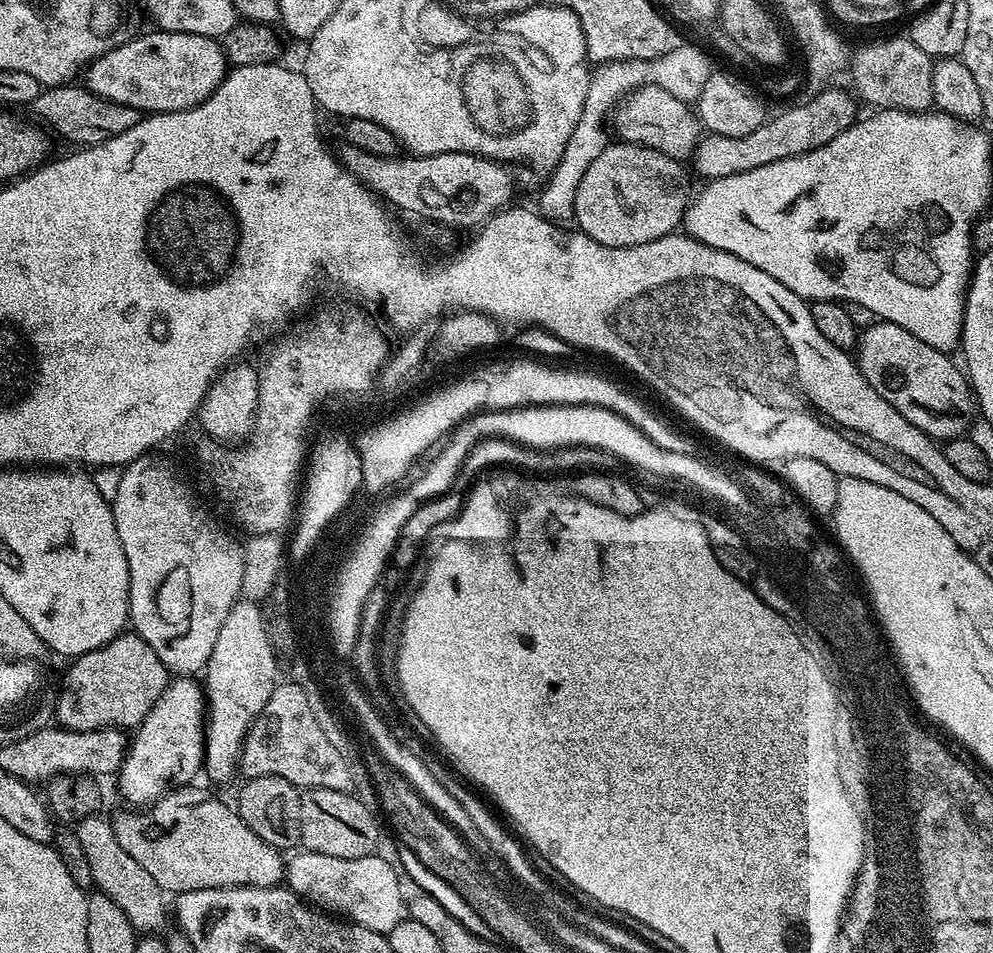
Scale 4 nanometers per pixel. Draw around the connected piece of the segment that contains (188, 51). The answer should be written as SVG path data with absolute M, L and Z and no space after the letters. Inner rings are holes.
M151 30L145 36L133 35L125 44L117 44L103 52L82 72L82 84L98 98L106 98L115 104L130 106L141 114L181 112L202 103L223 82L230 71L230 63L221 48L219 39L202 34L178 34Z

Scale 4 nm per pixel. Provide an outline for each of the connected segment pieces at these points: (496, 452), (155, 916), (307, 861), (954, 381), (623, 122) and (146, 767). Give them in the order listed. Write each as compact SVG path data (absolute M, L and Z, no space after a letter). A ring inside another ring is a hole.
M489 437L481 440L469 449L468 455L457 471L453 489L458 492L467 491L475 481L477 474L487 471L490 466L502 465L514 466L516 470L533 474L532 472L564 472L563 474L575 474L577 472L606 472L611 473L618 461L615 456L603 452L601 448L549 448L545 450L528 449L523 445L515 444L512 441L503 440L500 437Z
M97 814L90 818L82 818L75 825L76 840L84 847L84 860L88 863L88 872L92 875L95 887L107 894L113 902L122 909L122 914L130 918L132 925L136 927L137 933L156 934L164 924L164 889L150 878L147 870L142 870L126 850L114 838L111 819L104 814Z
M300 850L286 864L287 887L309 905L366 926L366 930L385 934L394 930L394 926L398 926L398 922L406 916L406 895L400 889L396 874L393 861L383 860L380 854L362 858L334 858L330 854Z
M876 320L859 333L859 352L860 373L866 378L866 382L870 382L870 386L874 386L874 390L878 390L878 394L882 394L882 398L886 398L886 402L890 402L890 406L894 406L894 410L898 410L898 414L902 414L902 418L910 422L910 426L918 426L918 430L937 442L959 440L969 431L974 420L974 393L961 365L956 365L949 353L934 350L934 346L926 346L922 338L914 338L910 330L902 330L902 326L889 320Z
M642 84L634 89L619 105L610 124L616 127L616 136L621 141L649 147L681 162L691 161L696 144L702 138L700 118L690 107L689 101L674 98L670 90L662 90L657 84Z
M192 678L173 679L154 702L130 740L128 755L118 773L125 805L151 806L173 791L174 786L188 786L204 767L204 730L206 693Z

